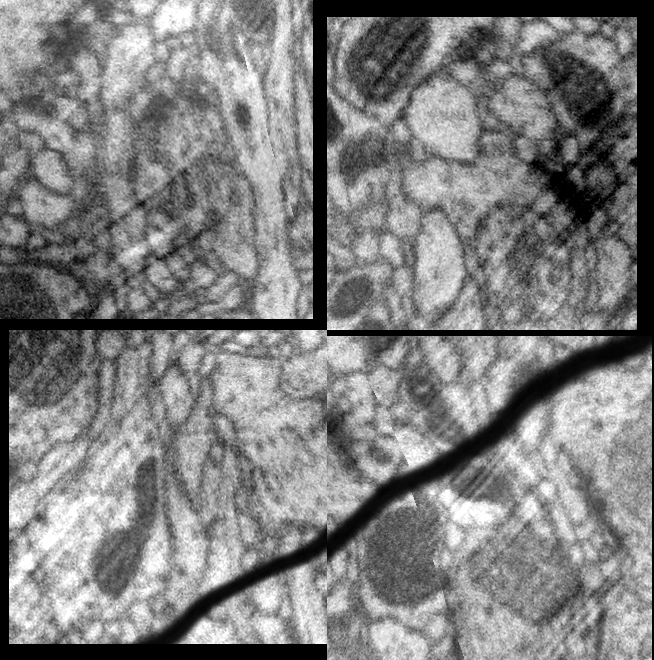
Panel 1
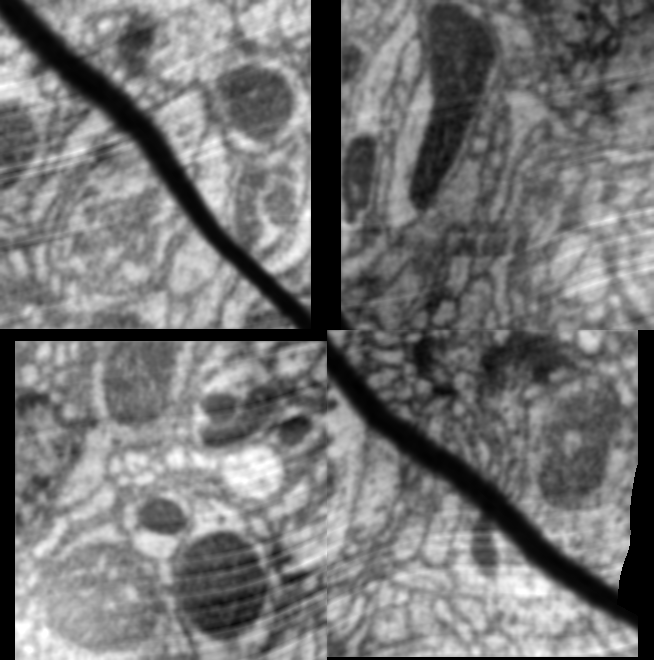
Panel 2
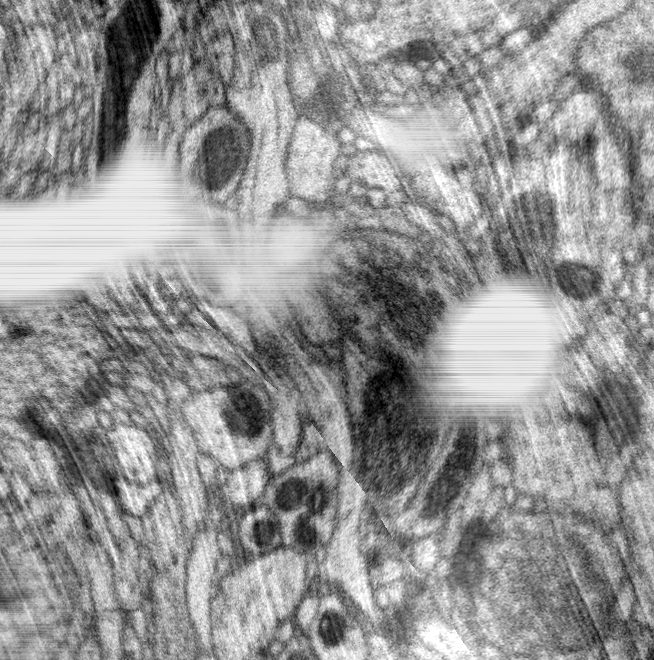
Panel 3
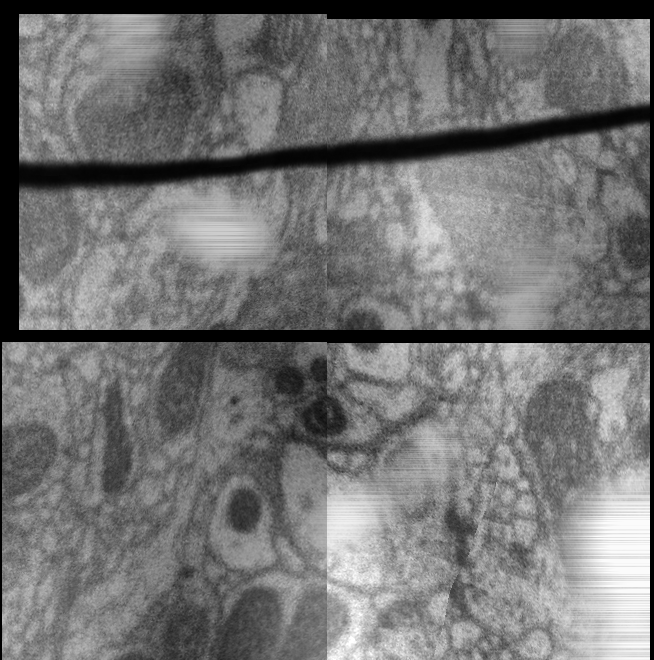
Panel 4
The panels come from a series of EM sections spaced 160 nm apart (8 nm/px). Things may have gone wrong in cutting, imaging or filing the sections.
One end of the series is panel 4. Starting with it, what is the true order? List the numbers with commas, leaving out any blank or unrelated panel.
4, 3, 2, 1

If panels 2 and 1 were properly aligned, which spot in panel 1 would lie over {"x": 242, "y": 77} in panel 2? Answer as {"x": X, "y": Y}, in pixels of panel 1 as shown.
{"x": 380, "y": 50}

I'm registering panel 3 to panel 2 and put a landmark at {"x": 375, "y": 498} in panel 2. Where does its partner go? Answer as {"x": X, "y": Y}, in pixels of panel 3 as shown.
{"x": 162, "y": 601}

